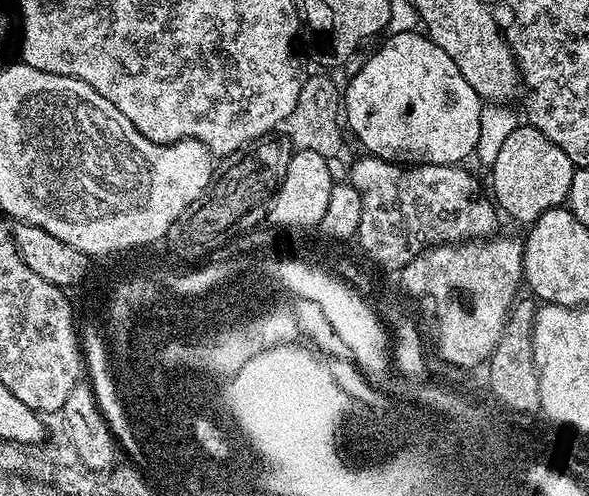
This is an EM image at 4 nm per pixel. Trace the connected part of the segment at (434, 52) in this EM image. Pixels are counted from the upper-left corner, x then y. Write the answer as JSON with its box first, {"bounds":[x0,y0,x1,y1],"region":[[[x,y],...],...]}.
{"bounds":[342,30,482,165],"region":[[[419,30],[397,31],[389,34],[389,39],[377,49],[376,52],[369,54],[362,65],[362,69],[358,74],[347,80],[346,86],[342,91],[342,115],[346,120],[346,127],[349,132],[356,134],[356,139],[365,148],[367,154],[377,155],[379,159],[391,159],[393,163],[401,165],[415,165],[418,163],[450,163],[460,165],[465,162],[467,155],[471,156],[478,145],[478,133],[480,132],[480,109],[482,100],[478,93],[474,93],[474,89],[470,89],[470,81],[466,81],[466,77],[462,77],[462,73],[458,69],[458,65],[454,65],[454,61],[450,61],[450,57],[446,57],[446,53],[442,53],[442,49],[438,49],[438,45],[434,45],[434,41],[430,41],[428,36]]]}

